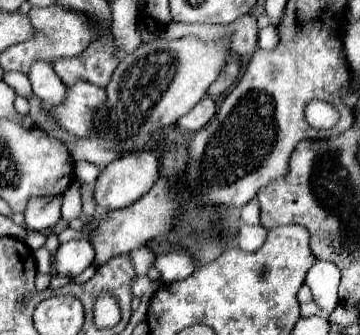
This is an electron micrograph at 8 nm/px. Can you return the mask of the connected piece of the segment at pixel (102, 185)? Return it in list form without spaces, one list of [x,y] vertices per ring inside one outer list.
[[[138,151],[138,153],[130,153],[126,157],[116,159],[114,163],[110,163],[110,167],[106,167],[96,185],[94,185],[94,199],[100,211],[112,211],[118,207],[128,207],[130,203],[134,203],[136,199],[140,199],[146,191],[150,191],[150,187],[158,181],[160,177],[160,157],[156,151]]]

